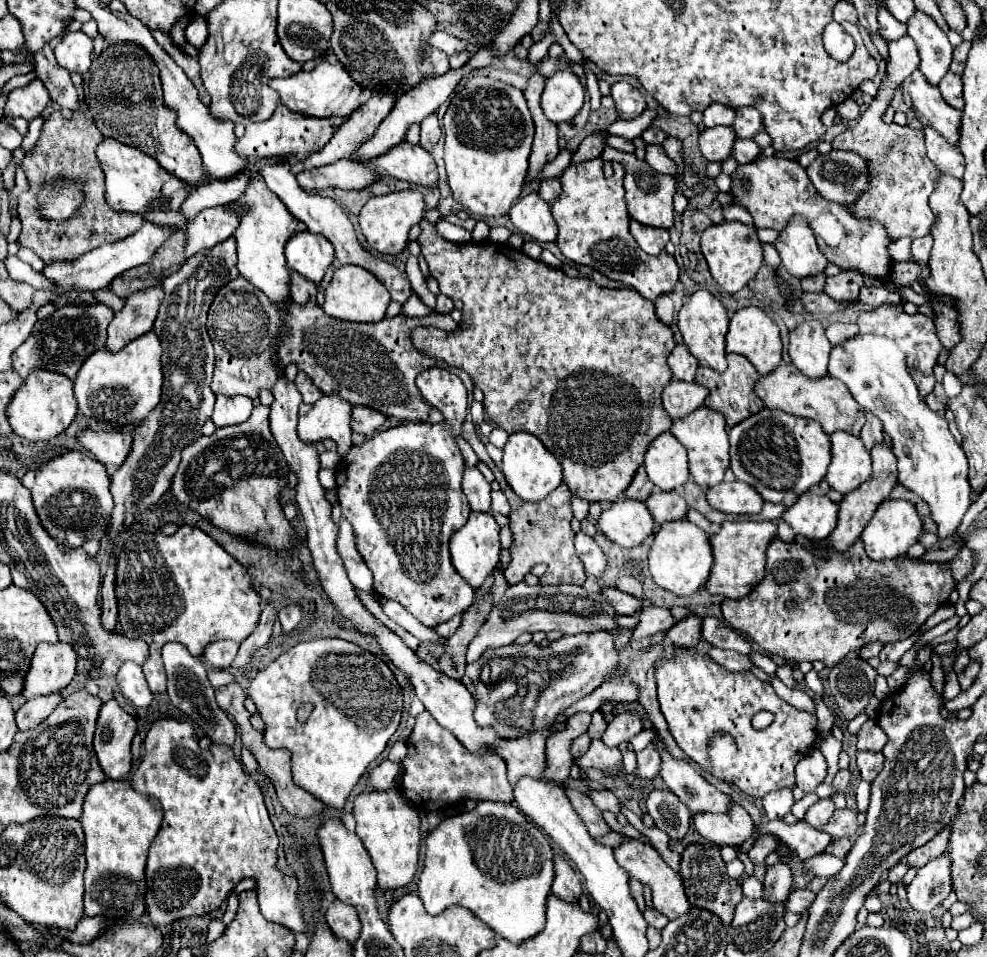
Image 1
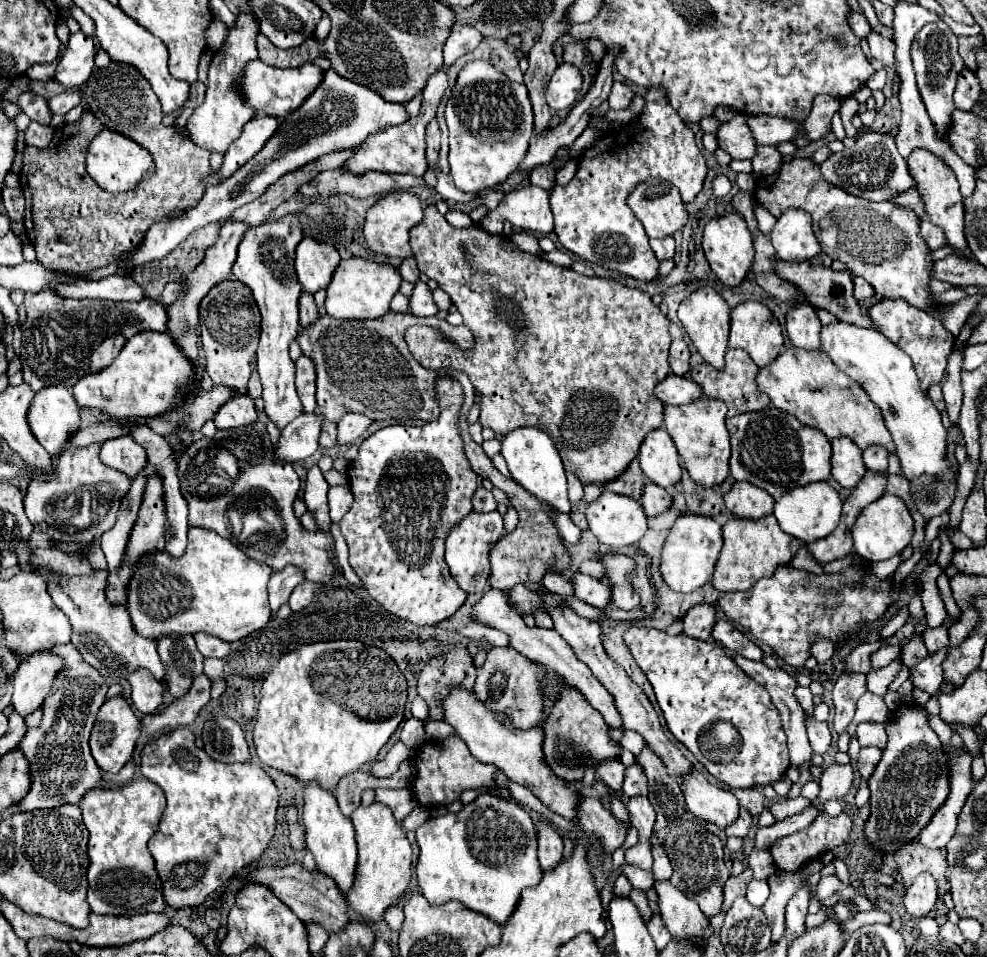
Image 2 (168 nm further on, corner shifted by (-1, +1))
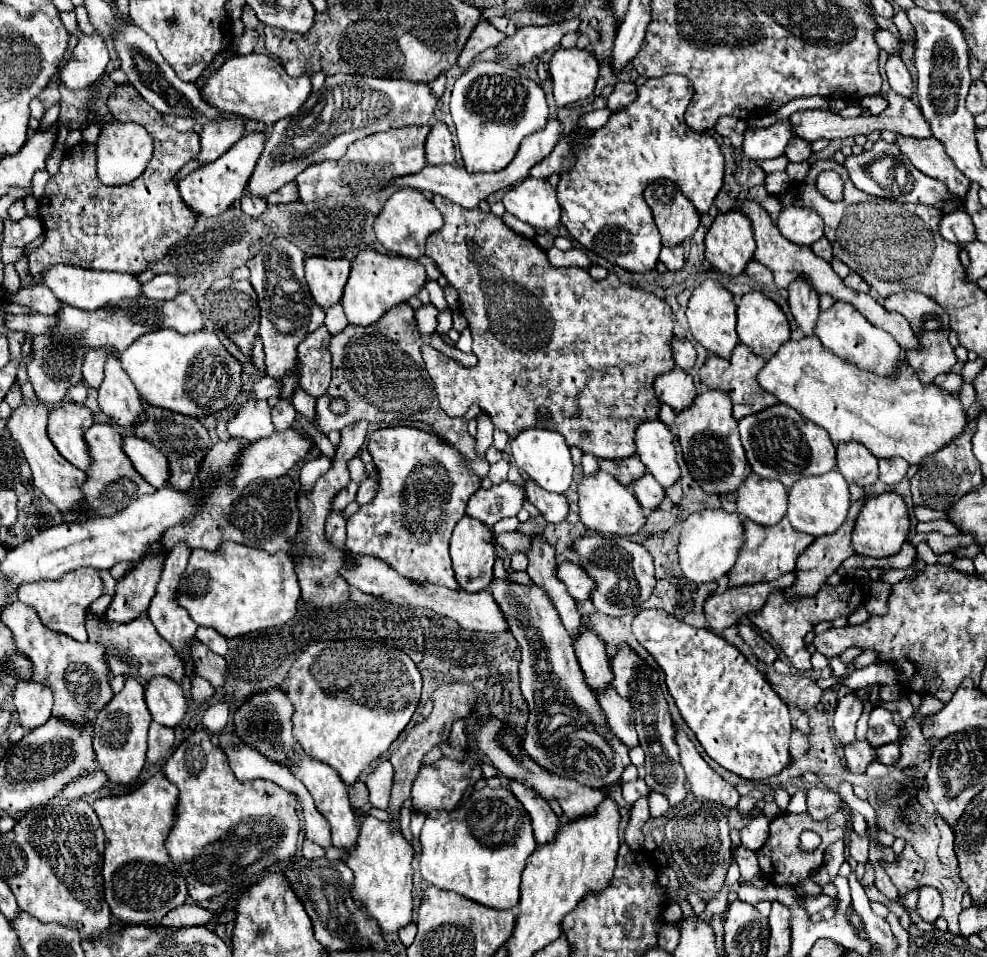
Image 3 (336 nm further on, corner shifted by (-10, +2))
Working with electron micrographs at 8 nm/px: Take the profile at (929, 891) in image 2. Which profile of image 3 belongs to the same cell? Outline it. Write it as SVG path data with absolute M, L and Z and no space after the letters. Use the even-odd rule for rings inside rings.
M921 887L919 889L917 913L927 923L933 923L941 915L941 895L939 895L939 891L935 891L935 887Z

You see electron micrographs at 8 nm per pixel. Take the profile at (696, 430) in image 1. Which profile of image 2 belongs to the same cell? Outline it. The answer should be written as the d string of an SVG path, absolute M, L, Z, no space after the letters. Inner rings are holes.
M700 396L698 400L686 406L664 408L664 428L672 436L680 452L680 460L690 472L692 480L704 488L722 484L730 476L728 460L731 457L731 444L724 420L726 420L726 404L706 396Z

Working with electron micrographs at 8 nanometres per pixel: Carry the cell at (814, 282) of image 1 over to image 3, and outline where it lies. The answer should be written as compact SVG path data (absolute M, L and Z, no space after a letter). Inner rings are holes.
M821 237L819 241L815 241L815 243L811 245L811 249L813 249L813 253L815 253L817 257L821 257L821 259L825 259L825 261L831 261L831 259L833 259L833 255L831 255L831 243L829 243L825 237Z

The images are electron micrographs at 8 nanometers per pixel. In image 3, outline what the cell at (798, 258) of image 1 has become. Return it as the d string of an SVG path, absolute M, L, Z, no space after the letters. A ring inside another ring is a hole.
M783 207L777 227L785 239L799 245L813 245L823 237L823 219L807 207Z

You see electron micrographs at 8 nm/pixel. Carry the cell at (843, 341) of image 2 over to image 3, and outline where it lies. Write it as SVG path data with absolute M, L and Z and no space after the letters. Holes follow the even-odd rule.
M835 301L827 311L819 313L813 333L827 349L835 351L835 355L849 359L851 363L861 365L865 369L877 371L879 375L889 375L895 369L895 365L901 361L901 349L897 347L895 339L891 339L887 331L873 327L853 305L843 301Z

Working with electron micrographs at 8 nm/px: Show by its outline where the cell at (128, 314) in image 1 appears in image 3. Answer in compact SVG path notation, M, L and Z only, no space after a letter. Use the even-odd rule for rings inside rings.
M97 347L97 349L87 351L85 361L83 361L83 377L89 387L97 389L103 383L103 363L109 353L113 353L113 351L105 349L105 347Z

